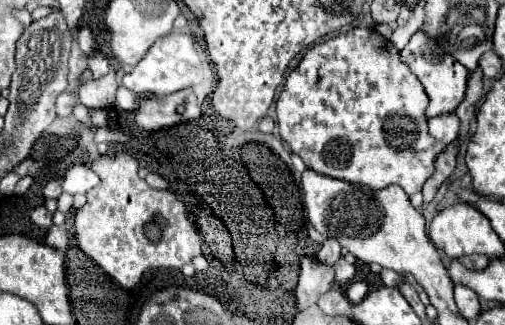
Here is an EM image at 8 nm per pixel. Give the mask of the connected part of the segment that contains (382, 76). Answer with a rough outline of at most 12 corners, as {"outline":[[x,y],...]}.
{"outline":[[373,27],[311,47],[277,99],[303,163],[421,191],[445,145]]}

